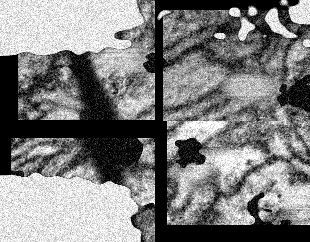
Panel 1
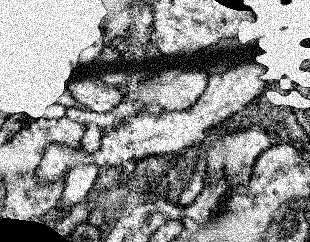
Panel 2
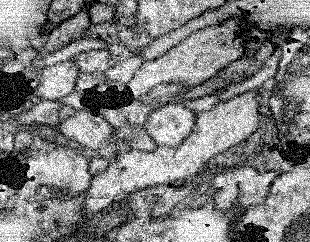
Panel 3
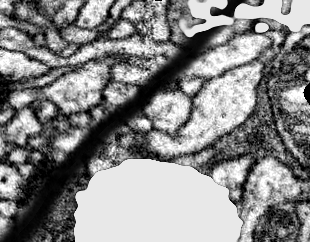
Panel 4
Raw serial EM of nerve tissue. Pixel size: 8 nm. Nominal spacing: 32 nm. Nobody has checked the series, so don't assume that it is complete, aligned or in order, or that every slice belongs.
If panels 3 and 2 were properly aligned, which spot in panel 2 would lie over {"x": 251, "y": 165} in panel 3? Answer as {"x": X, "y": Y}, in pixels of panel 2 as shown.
{"x": 261, "y": 133}

